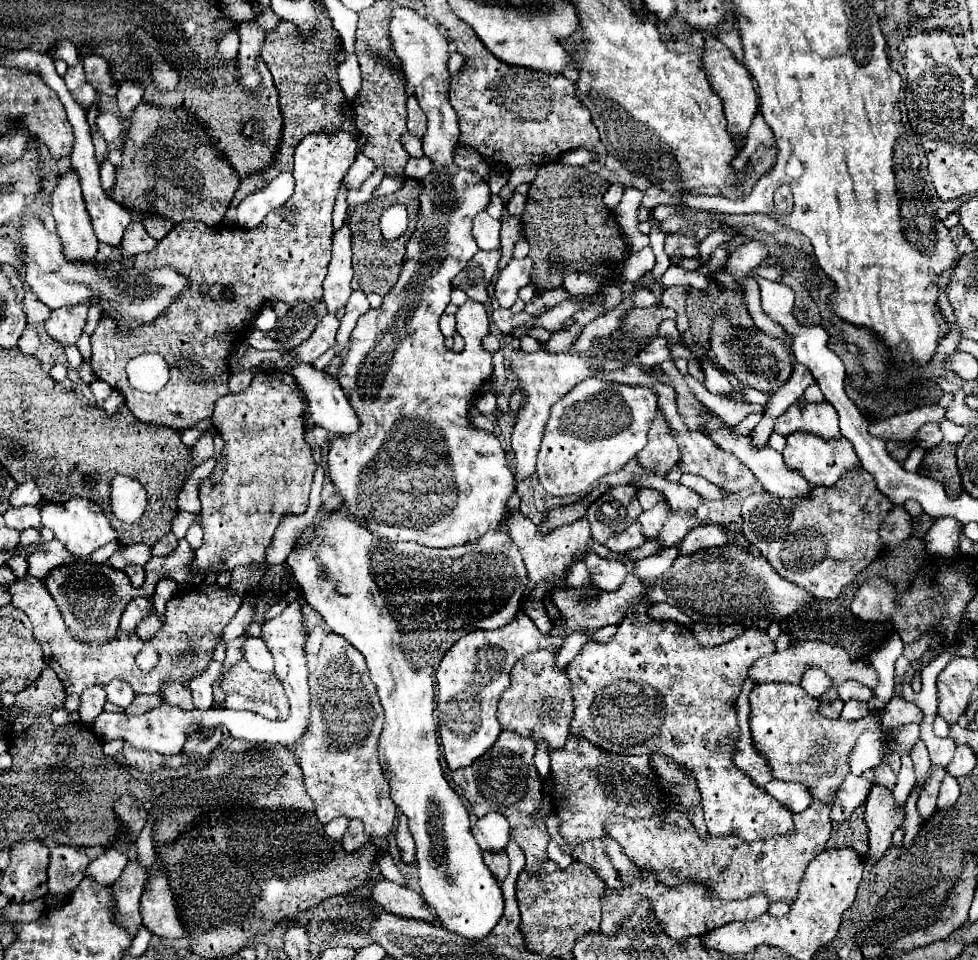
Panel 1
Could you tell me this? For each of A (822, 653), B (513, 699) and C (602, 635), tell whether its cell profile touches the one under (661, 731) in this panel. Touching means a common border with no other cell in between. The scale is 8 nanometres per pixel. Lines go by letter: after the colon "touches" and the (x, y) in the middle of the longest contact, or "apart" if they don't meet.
A: touches (756, 660)
B: touches (572, 698)
C: touches (607, 641)

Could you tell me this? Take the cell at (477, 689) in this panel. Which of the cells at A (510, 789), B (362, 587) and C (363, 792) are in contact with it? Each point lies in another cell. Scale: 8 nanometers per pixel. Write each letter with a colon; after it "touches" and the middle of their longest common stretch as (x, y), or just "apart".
A: touches (481, 755)
B: touches (440, 661)
C: apart

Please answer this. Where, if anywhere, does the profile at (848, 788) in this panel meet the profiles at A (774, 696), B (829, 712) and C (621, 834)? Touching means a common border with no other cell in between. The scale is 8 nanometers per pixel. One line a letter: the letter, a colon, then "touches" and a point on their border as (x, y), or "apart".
A: touches (838, 788)
B: apart
C: touches (829, 813)

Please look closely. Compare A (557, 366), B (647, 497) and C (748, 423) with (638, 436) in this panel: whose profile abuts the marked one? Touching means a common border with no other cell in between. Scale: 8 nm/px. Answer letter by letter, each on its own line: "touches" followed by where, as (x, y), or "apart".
A: touches (548, 418)
B: apart
C: apart

